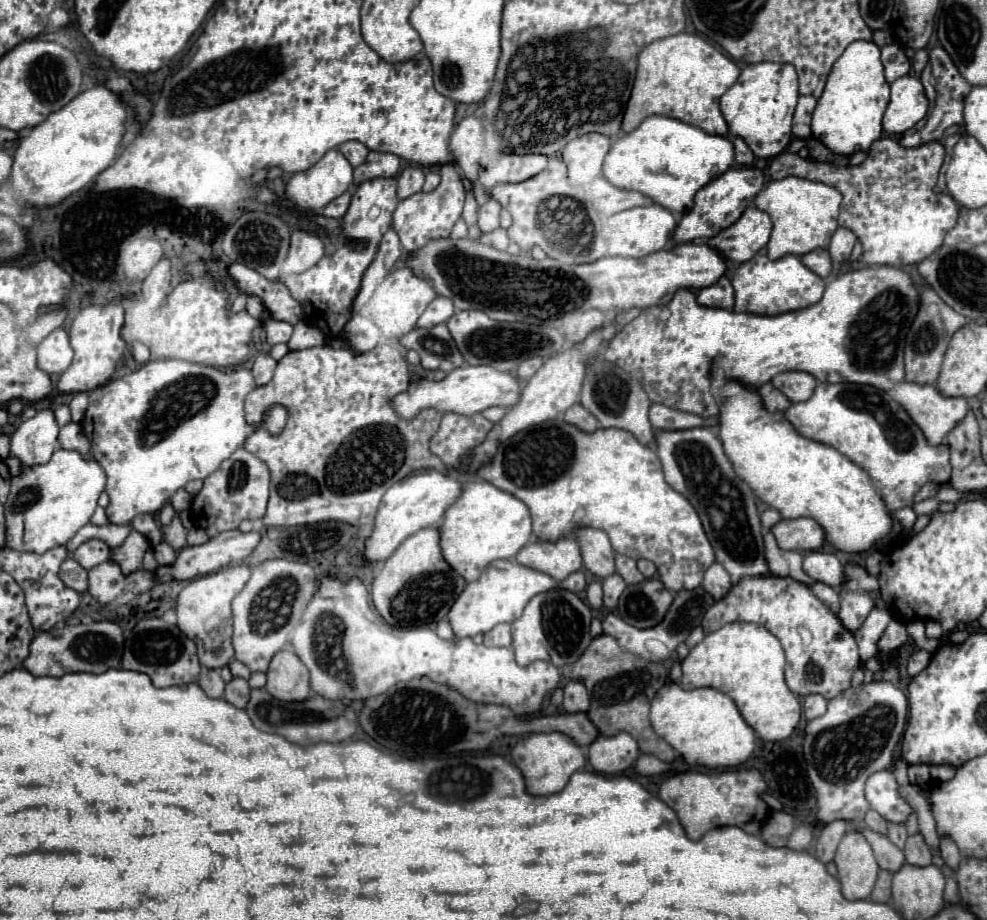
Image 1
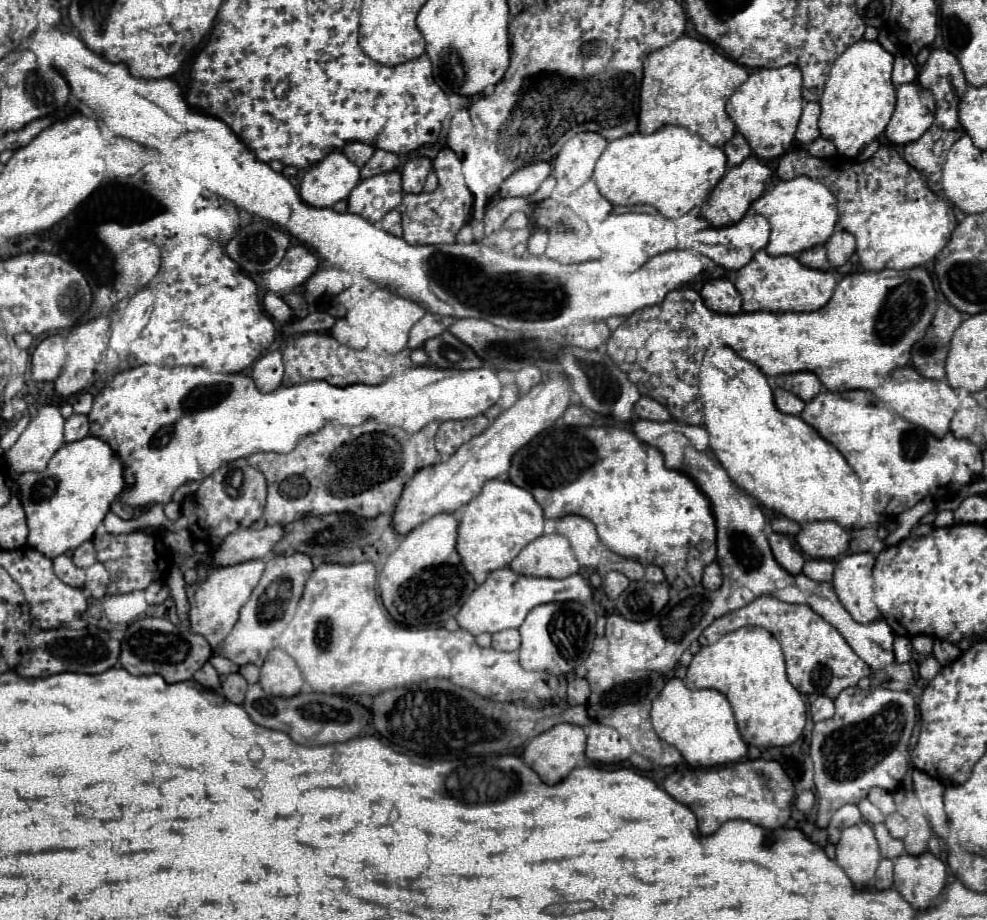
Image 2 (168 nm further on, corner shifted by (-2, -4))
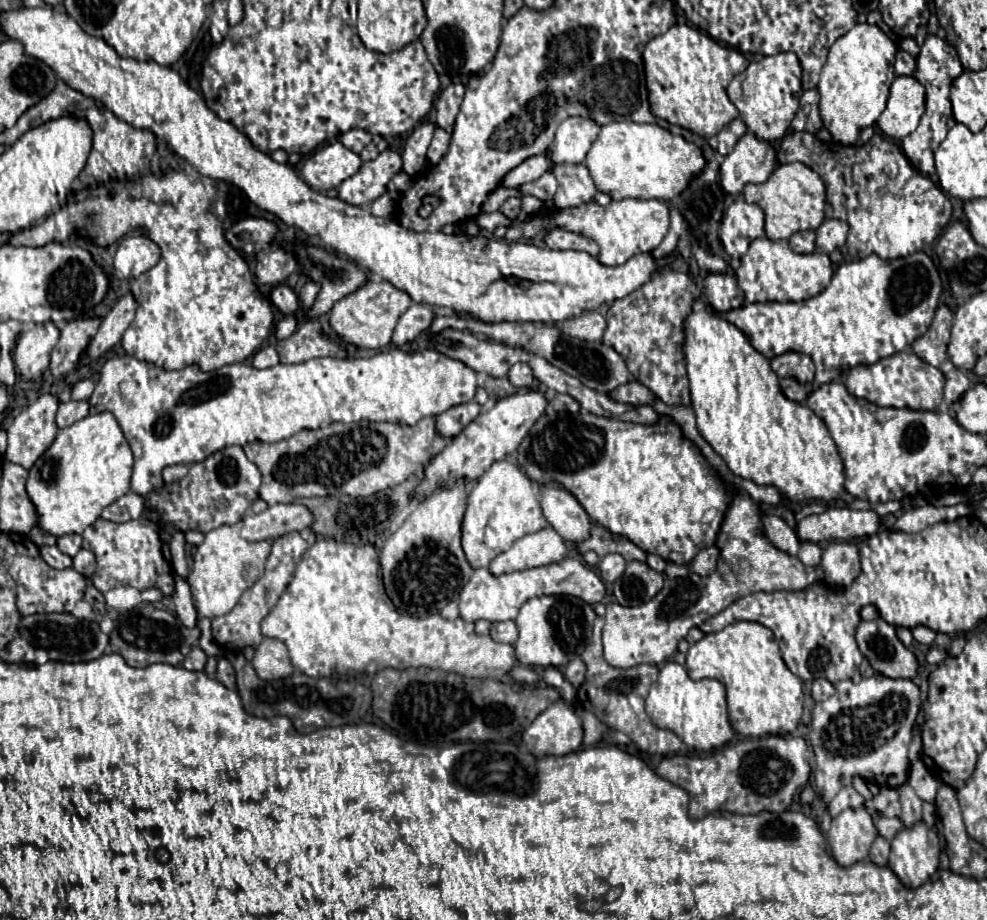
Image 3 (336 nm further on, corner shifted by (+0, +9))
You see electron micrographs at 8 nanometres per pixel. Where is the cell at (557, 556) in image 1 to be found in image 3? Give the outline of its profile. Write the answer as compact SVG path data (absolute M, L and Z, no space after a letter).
M545 527L537 533L529 533L517 539L509 551L497 555L491 561L491 573L513 573L531 567L559 563L569 557L567 545L553 527Z

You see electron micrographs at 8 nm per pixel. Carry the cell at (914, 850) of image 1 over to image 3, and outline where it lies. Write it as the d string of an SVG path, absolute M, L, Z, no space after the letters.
M903 783L899 787L901 791L901 807L903 807L903 813L901 813L901 821L905 827L913 827L915 823L921 821L921 805L923 801L915 795L915 791L911 789L909 783Z

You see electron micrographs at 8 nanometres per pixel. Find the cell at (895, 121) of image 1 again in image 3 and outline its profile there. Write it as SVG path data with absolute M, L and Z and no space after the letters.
M897 77L891 85L887 109L877 119L877 125L885 135L903 139L917 129L923 111L925 87L915 77Z

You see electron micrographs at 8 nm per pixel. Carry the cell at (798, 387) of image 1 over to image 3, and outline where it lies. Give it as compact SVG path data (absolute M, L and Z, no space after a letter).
M797 352L785 353L771 359L771 367L779 377L795 377L799 381L813 381L813 361L807 355Z

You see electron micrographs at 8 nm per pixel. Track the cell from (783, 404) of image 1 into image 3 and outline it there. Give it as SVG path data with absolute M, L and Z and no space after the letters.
M785 377L785 379L781 379L779 383L781 383L781 389L783 389L783 393L785 393L787 399L791 399L791 401L799 401L799 403L805 401L805 397L807 397L807 389L805 389L805 385L801 385L797 379L793 379L793 377Z

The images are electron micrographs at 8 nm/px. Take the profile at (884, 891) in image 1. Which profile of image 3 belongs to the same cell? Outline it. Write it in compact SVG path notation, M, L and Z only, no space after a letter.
M877 837L877 841L871 845L869 861L879 865L879 867L885 867L887 865L887 857L889 857L889 843L883 837Z

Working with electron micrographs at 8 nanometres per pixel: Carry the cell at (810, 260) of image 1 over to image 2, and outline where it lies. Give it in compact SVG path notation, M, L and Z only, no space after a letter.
M815 246L811 250L805 250L799 254L799 262L809 266L809 268L815 268L815 270L823 270L823 272L829 272L831 270L831 264L827 262L827 250L825 246Z

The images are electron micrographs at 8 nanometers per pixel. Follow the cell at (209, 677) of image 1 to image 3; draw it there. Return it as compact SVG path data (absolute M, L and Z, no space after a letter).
M193 647L189 657L185 657L183 667L189 671L205 671L205 663L207 663L207 655L201 651L201 647Z

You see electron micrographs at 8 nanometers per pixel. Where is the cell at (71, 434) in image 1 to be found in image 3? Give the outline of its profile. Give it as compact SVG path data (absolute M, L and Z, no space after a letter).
M67 401L67 403L59 403L57 425L61 429L65 429L65 427L81 421L87 415L89 415L89 403L87 401Z

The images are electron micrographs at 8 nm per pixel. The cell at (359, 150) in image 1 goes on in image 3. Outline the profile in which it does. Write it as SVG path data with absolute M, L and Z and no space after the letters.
M351 129L345 135L341 135L341 143L351 149L353 153L361 153L365 149L365 145L371 143L371 135L363 129Z

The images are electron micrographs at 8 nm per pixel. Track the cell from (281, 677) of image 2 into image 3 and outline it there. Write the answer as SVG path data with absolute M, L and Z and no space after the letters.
M269 637L263 639L263 643L255 649L255 657L251 663L253 663L257 675L265 681L291 677L295 671L285 643L277 641L277 639L269 639Z

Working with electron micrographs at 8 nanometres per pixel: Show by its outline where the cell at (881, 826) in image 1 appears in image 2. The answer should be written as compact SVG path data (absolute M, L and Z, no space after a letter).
M863 798L863 800L857 804L857 808L859 808L859 812L861 812L861 816L863 816L865 822L869 822L869 824L885 822L885 816L881 814L881 810L879 810L877 806L873 806L867 798Z

